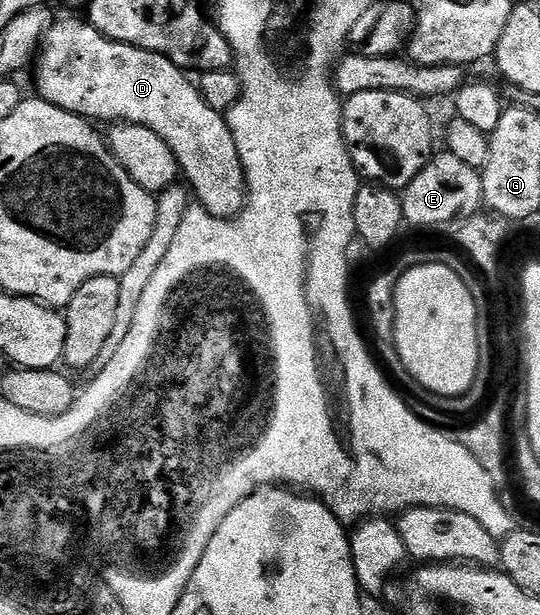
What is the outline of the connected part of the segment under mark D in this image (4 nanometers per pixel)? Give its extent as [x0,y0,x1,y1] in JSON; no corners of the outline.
[36,20,245,220]

